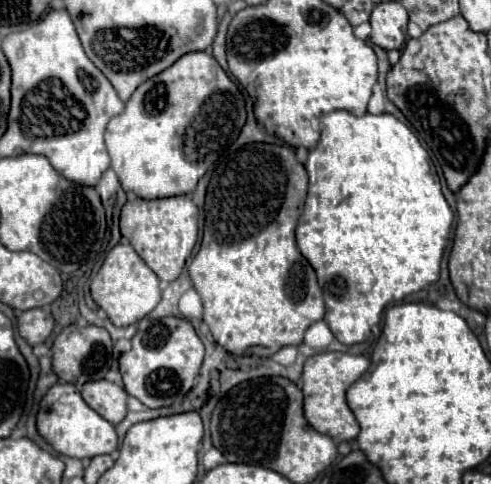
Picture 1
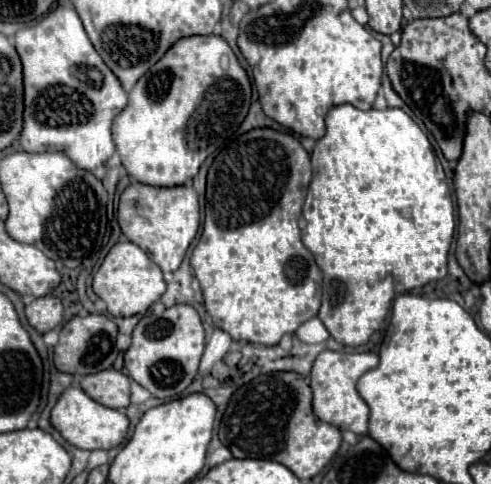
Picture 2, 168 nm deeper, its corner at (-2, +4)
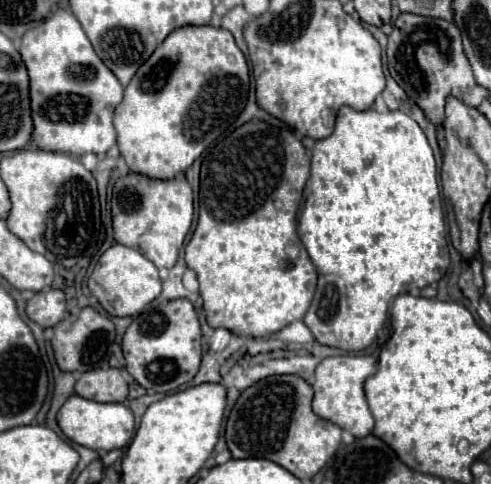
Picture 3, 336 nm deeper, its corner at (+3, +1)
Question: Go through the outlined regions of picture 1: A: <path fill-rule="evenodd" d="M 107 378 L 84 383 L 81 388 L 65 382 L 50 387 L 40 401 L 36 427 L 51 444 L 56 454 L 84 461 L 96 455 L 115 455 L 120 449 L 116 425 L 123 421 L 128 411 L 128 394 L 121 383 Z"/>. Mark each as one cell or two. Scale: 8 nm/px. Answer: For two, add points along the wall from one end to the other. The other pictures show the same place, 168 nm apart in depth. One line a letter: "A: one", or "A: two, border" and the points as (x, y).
A: two, border (79, 388), (80, 396), (115, 426)

